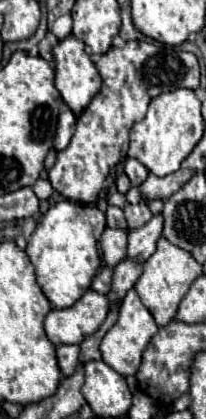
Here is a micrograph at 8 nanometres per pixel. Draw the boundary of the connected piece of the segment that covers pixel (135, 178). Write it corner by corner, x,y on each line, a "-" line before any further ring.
132,157
126,159
124,171
126,171
126,175
130,177
130,183
132,183
132,185
142,185
142,183
146,181
148,173
150,173
138,159
132,159

